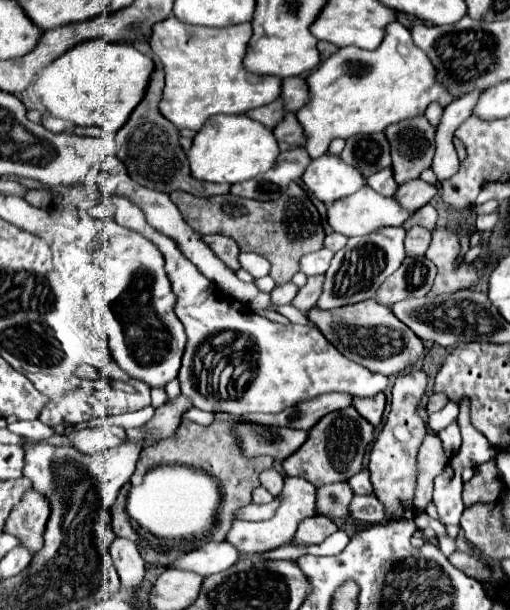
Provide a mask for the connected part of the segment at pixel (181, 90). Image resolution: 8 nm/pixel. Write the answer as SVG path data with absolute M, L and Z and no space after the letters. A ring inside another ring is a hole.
M175 16L157 22L151 32L151 48L165 68L165 88L159 112L175 128L199 130L215 114L245 114L279 98L281 78L257 76L243 68L243 56L251 38L251 24L229 28L187 26Z

